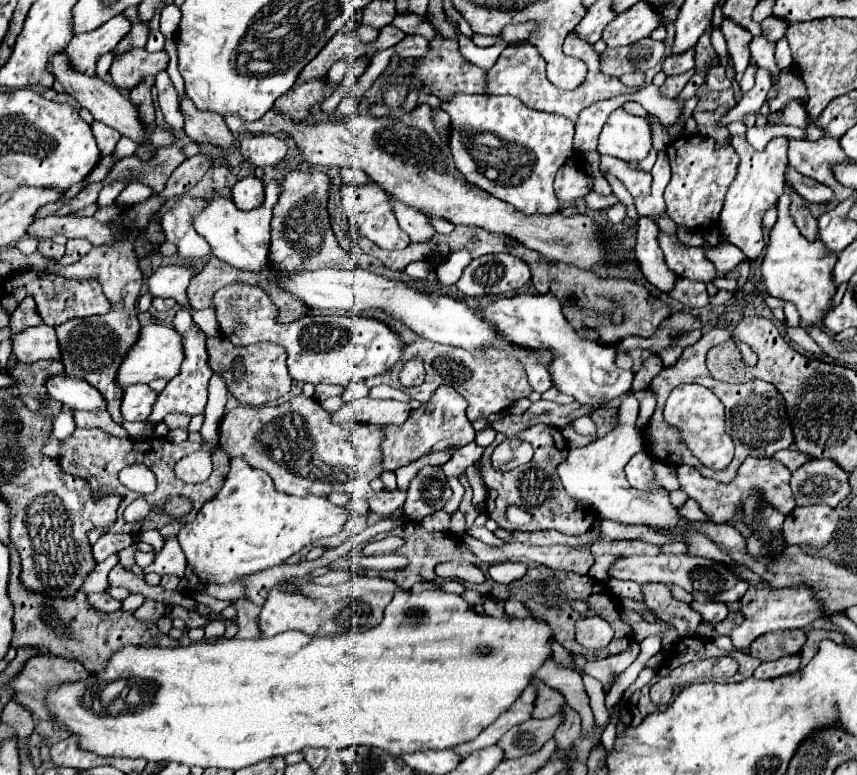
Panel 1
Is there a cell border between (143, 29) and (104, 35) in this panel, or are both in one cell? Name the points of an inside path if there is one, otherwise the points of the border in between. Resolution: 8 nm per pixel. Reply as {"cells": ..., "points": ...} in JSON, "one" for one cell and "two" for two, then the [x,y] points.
{"cells":"two","points":[[112,52],[115,46],[129,34],[133,24]]}

